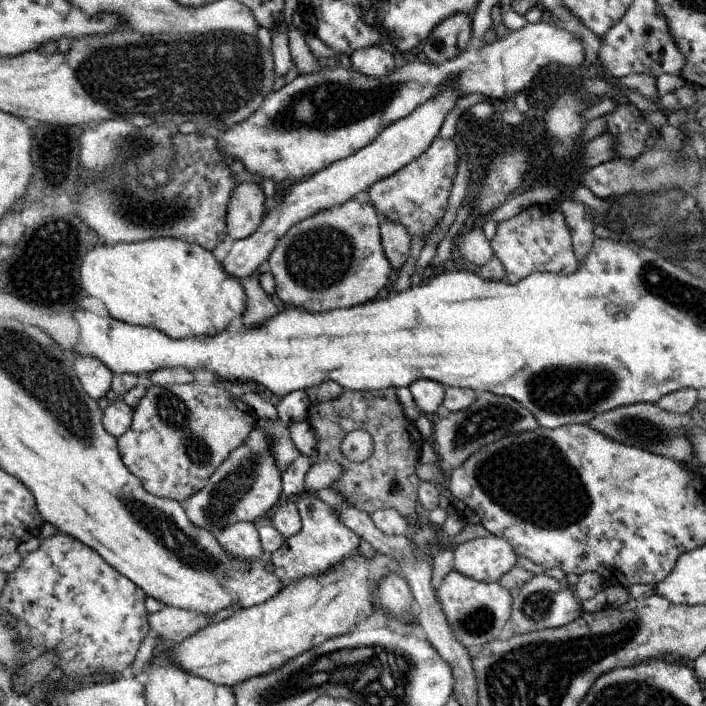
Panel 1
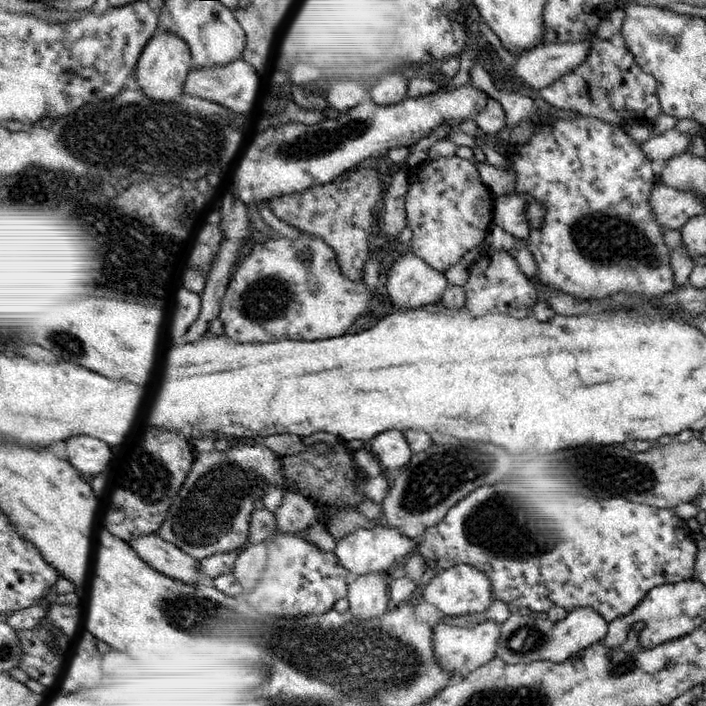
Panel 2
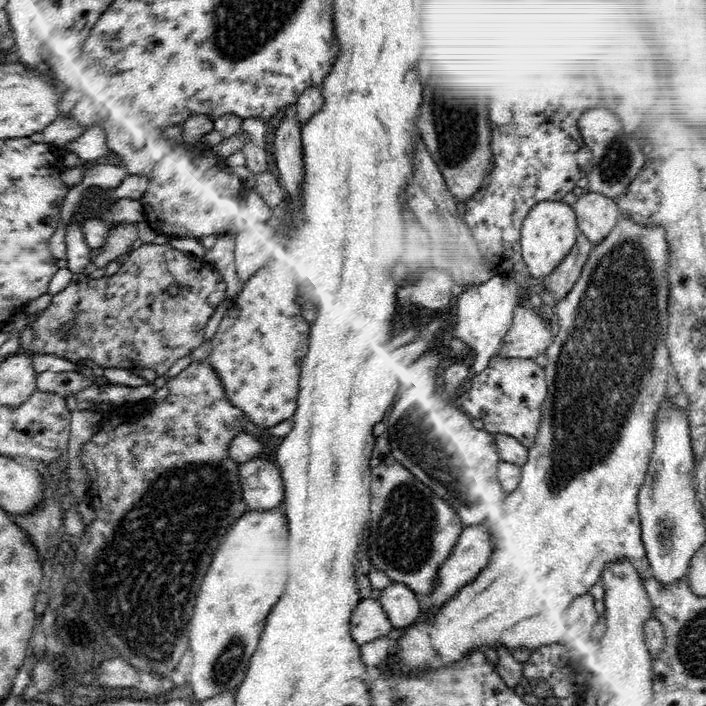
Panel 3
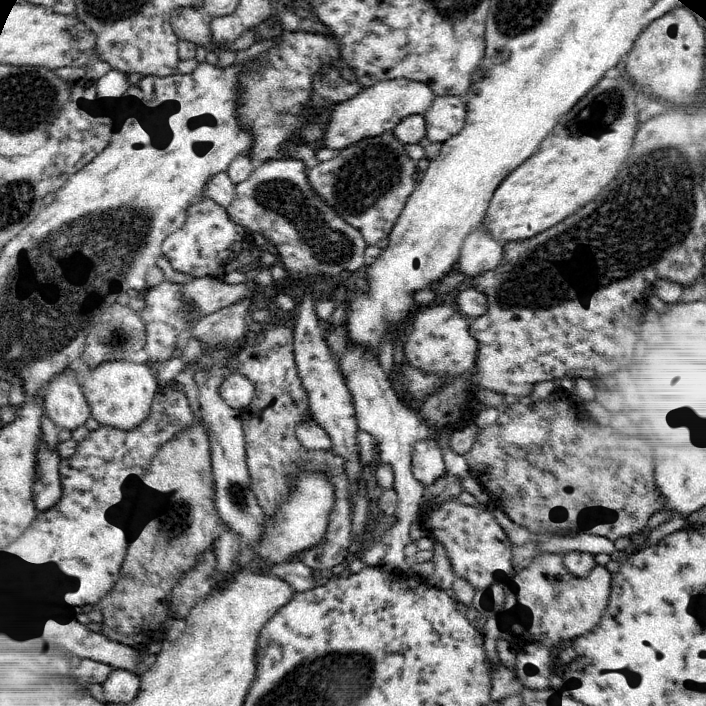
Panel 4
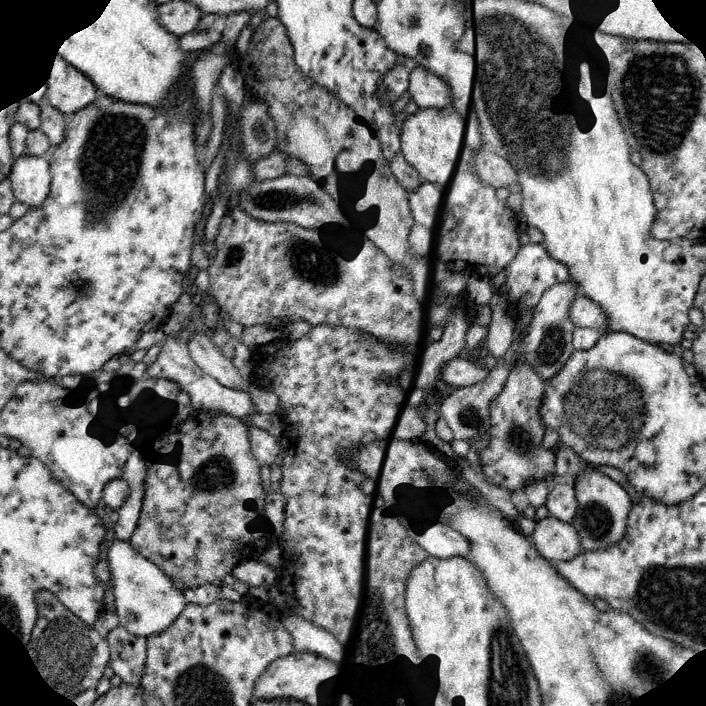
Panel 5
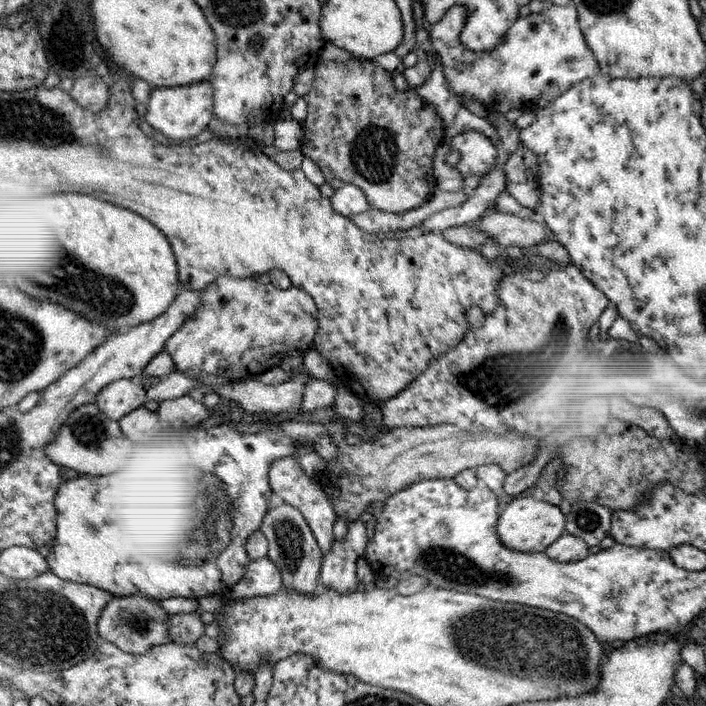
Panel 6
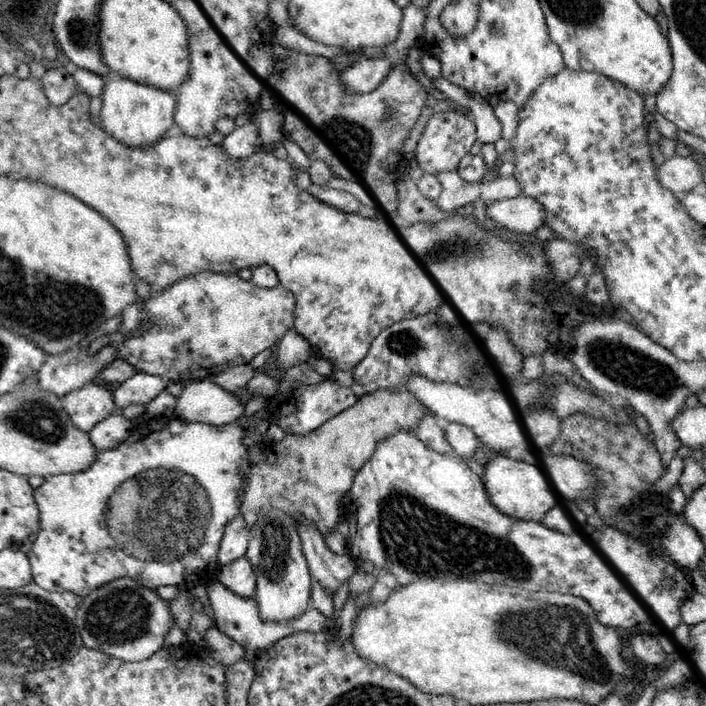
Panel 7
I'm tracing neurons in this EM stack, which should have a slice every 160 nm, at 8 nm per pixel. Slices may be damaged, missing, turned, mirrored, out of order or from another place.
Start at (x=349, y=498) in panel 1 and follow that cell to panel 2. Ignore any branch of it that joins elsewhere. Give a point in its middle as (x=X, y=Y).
(x=329, y=481)

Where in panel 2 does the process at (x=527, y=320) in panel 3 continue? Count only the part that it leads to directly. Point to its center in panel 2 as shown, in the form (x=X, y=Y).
(x=369, y=597)

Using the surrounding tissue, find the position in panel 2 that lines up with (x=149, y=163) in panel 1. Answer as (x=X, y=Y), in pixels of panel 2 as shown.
(x=133, y=223)

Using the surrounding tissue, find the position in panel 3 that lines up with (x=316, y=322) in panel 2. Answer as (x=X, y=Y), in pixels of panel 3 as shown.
(x=288, y=335)

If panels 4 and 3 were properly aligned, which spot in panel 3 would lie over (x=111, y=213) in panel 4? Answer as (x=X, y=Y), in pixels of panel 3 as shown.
(x=605, y=412)

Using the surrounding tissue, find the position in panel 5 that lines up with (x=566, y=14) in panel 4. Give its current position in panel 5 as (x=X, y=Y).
(x=610, y=696)

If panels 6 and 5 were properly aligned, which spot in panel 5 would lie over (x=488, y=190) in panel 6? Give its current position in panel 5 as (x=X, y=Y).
(x=170, y=376)

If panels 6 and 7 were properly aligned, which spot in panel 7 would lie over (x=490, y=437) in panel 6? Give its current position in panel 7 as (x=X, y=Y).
(x=452, y=398)

